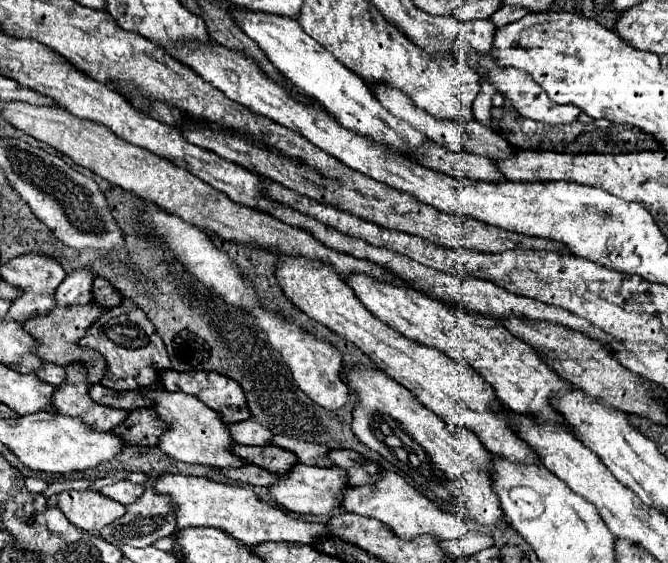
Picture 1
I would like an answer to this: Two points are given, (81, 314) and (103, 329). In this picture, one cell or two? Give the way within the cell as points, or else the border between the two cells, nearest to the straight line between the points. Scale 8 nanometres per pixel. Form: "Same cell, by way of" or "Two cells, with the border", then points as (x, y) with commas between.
Two cells, with the border (107, 369), (107, 360), (102, 353), (79, 345), (79, 341), (88, 335), (91, 325), (94, 325), (99, 320), (99, 317), (105, 313), (106, 309)

